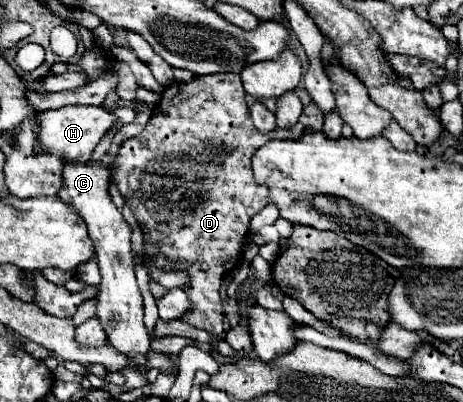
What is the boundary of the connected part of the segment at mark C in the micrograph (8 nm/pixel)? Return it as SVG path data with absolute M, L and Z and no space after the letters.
M119 100L117 107L131 107L139 109L136 121L130 125L124 125L122 129L116 131L110 149L98 159L98 161L90 161L90 163L74 163L74 161L66 161L64 163L64 171L62 171L62 189L58 193L58 197L70 205L74 205L80 213L82 219L88 225L88 233L90 239L96 247L98 253L98 265L100 265L100 275L102 275L102 283L98 285L100 293L98 293L98 305L96 305L96 319L102 323L106 337L108 337L108 345L112 345L116 351L120 353L146 353L150 347L150 337L148 331L142 323L142 315L144 315L144 305L142 305L142 295L134 277L134 269L132 269L132 255L130 255L130 235L132 235L132 227L124 221L122 213L114 207L114 203L110 201L108 195L108 185L110 185L110 165L114 163L114 157L122 145L122 141L142 133L142 129L146 127L148 119L152 115L152 108L144 102L137 103L134 100Z

